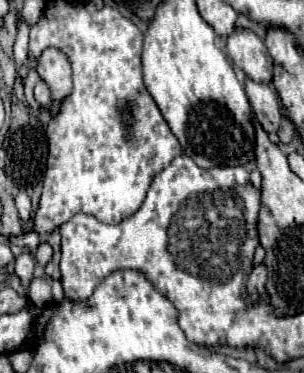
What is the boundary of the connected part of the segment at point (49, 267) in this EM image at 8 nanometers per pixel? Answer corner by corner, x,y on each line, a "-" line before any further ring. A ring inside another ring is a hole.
54,246
54,256
52,256
52,260
46,264
46,268
44,268
44,272
46,272
46,276
50,276
52,280
60,280
60,270
58,270
58,262
60,262
60,250
58,250
58,246

